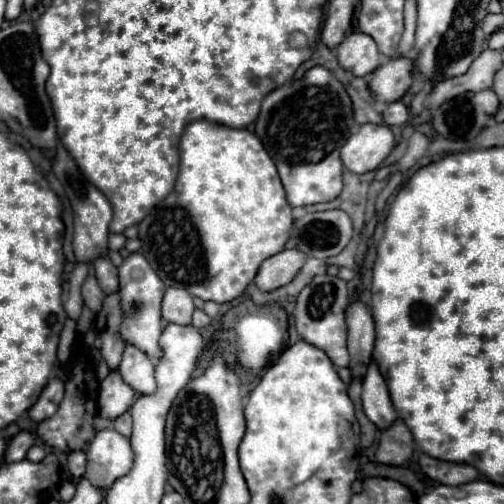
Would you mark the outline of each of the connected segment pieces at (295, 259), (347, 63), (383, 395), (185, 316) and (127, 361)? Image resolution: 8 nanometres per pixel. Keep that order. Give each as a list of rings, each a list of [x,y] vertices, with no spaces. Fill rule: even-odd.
[[[297,248],[283,250],[279,254],[267,258],[261,264],[261,268],[259,268],[253,284],[259,290],[263,290],[263,292],[277,290],[277,288],[289,284],[297,276],[297,272],[305,264],[305,260],[307,260],[307,256],[301,250],[297,250]]]
[[[351,32],[337,46],[337,58],[339,66],[349,70],[353,76],[367,76],[381,64],[377,44],[373,44],[373,38],[363,32]]]
[[[375,362],[369,364],[369,370],[363,378],[363,410],[367,418],[381,430],[397,418],[397,412],[389,398],[387,382],[383,380]]]
[[[167,288],[163,298],[163,318],[171,324],[189,326],[193,322],[193,296],[181,288]]]
[[[125,346],[123,360],[119,364],[121,378],[139,394],[149,396],[155,388],[155,376],[153,376],[153,360],[149,360],[143,352],[139,352],[135,346]]]

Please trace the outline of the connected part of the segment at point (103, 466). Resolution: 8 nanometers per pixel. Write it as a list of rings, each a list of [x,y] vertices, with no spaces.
[[[101,430],[95,434],[95,438],[87,446],[85,478],[97,488],[111,488],[113,480],[119,480],[121,476],[125,476],[131,464],[133,464],[133,450],[129,448],[129,440],[115,430]]]

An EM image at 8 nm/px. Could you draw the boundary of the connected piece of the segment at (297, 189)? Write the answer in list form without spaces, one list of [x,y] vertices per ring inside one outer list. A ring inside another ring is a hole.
[[[315,66],[301,80],[291,80],[265,96],[255,134],[273,158],[293,208],[331,202],[341,194],[343,164],[339,152],[351,134],[349,126],[353,126],[351,100],[327,68]]]

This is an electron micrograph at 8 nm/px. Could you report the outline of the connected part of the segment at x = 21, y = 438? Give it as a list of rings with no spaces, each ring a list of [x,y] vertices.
[[[23,430],[19,432],[17,436],[13,436],[9,440],[9,446],[7,446],[7,452],[5,452],[5,462],[7,464],[13,464],[13,462],[21,462],[25,460],[27,456],[27,450],[35,444],[35,438],[31,436],[31,432]]]

